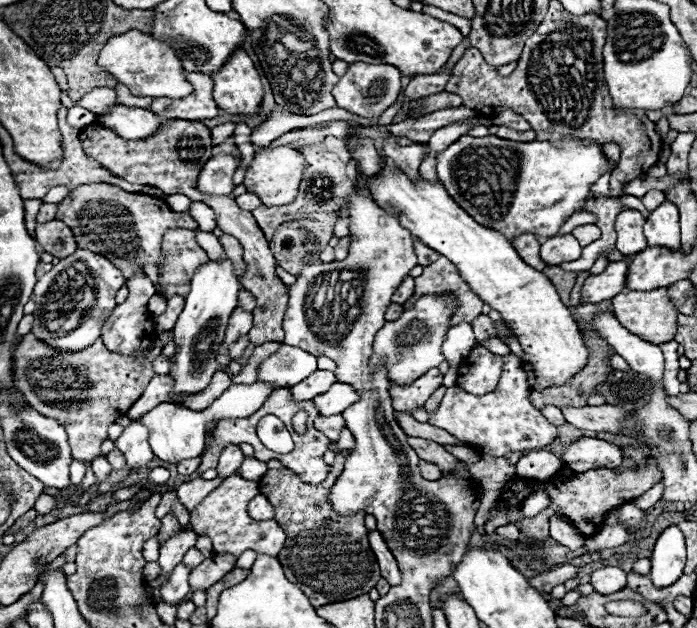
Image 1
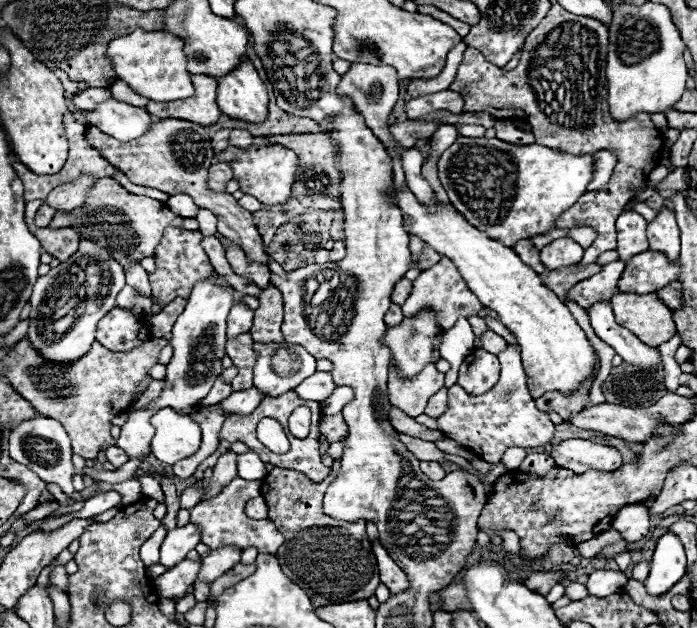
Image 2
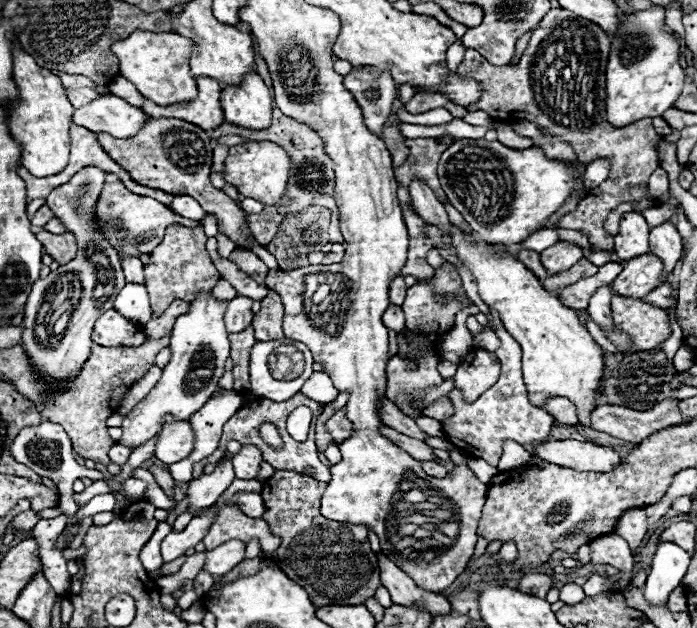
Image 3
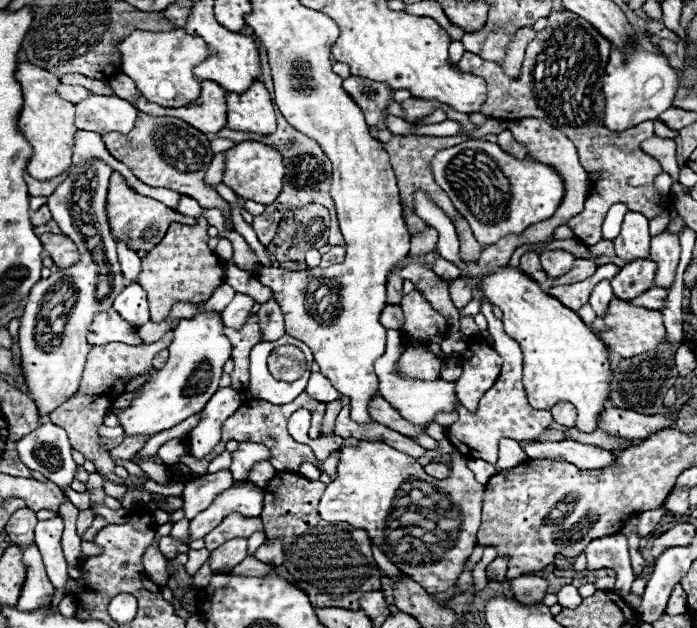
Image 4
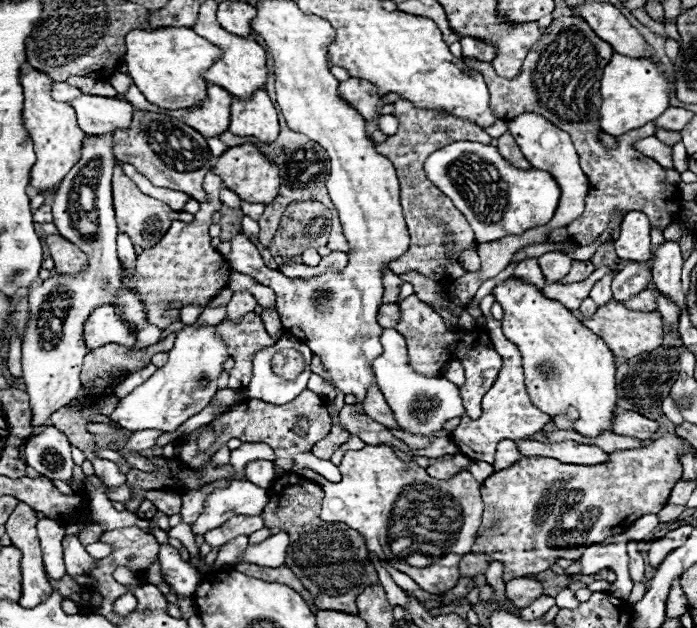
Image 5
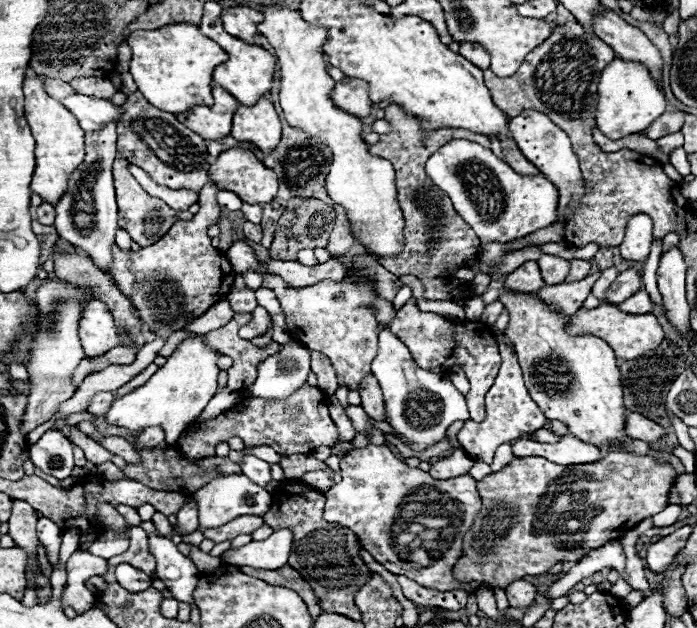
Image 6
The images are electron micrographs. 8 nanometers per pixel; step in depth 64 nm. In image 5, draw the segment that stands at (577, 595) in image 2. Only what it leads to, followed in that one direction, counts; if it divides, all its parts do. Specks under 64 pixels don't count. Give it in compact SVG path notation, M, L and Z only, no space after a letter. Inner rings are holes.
M564 588L558 596L556 596L556 606L560 606L560 608L570 608L570 610L574 610L574 608L578 608L578 600L576 600L576 596L574 596L574 592L570 590L570 588Z

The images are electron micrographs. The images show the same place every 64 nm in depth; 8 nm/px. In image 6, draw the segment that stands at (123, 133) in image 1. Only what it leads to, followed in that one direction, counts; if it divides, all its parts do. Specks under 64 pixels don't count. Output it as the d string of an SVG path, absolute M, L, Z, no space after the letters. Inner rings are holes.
M82 94L68 96L66 100L62 100L62 104L68 110L74 112L74 116L78 118L82 130L86 130L86 132L102 130L110 120L120 122L122 112L124 112L122 106L116 106L110 100L90 98L90 96L82 96Z

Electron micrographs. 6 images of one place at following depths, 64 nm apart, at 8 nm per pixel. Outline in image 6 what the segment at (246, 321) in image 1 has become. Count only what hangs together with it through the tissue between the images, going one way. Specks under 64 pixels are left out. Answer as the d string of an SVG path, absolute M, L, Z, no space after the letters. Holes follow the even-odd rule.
M232 288L228 294L228 302L236 314L252 312L258 306L252 288Z

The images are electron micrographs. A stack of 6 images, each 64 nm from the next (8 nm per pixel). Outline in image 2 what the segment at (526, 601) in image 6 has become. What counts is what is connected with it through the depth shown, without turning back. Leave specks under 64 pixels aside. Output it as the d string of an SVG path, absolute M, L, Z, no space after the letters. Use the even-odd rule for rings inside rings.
M558 570L558 572L534 572L534 574L530 574L526 580L524 580L524 584L530 588L530 590L536 590L538 594L548 594L550 592L550 588L554 586L554 584L558 584L558 582L562 582L566 578L566 572L562 572L562 570Z

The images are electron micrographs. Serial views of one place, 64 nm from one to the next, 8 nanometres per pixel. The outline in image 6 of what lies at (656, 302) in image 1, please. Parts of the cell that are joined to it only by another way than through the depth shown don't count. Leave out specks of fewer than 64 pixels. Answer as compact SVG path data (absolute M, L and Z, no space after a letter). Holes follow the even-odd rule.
M600 304L594 310L578 310L574 316L570 316L568 322L570 334L596 334L604 342L610 344L614 354L624 360L632 360L642 356L648 350L654 350L664 340L664 330L658 324L654 314L624 314L616 304Z

